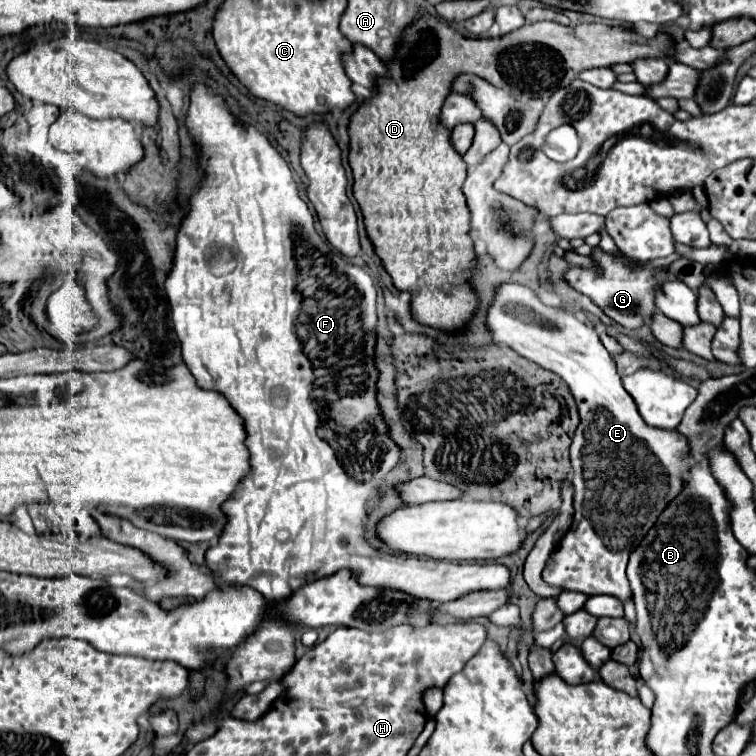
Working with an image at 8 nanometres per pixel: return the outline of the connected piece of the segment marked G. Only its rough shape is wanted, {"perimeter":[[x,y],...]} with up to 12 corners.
{"perimeter":[[594,247],[596,269],[570,265],[566,283],[612,321],[640,329],[656,313],[668,267],[642,267]]}

